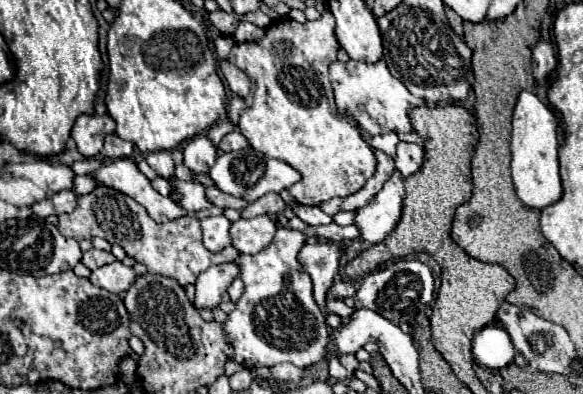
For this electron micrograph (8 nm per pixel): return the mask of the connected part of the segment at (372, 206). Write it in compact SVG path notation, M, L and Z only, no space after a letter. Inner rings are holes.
M395 172L377 196L355 212L355 226L359 226L359 240L379 244L397 226L401 218L403 176Z

